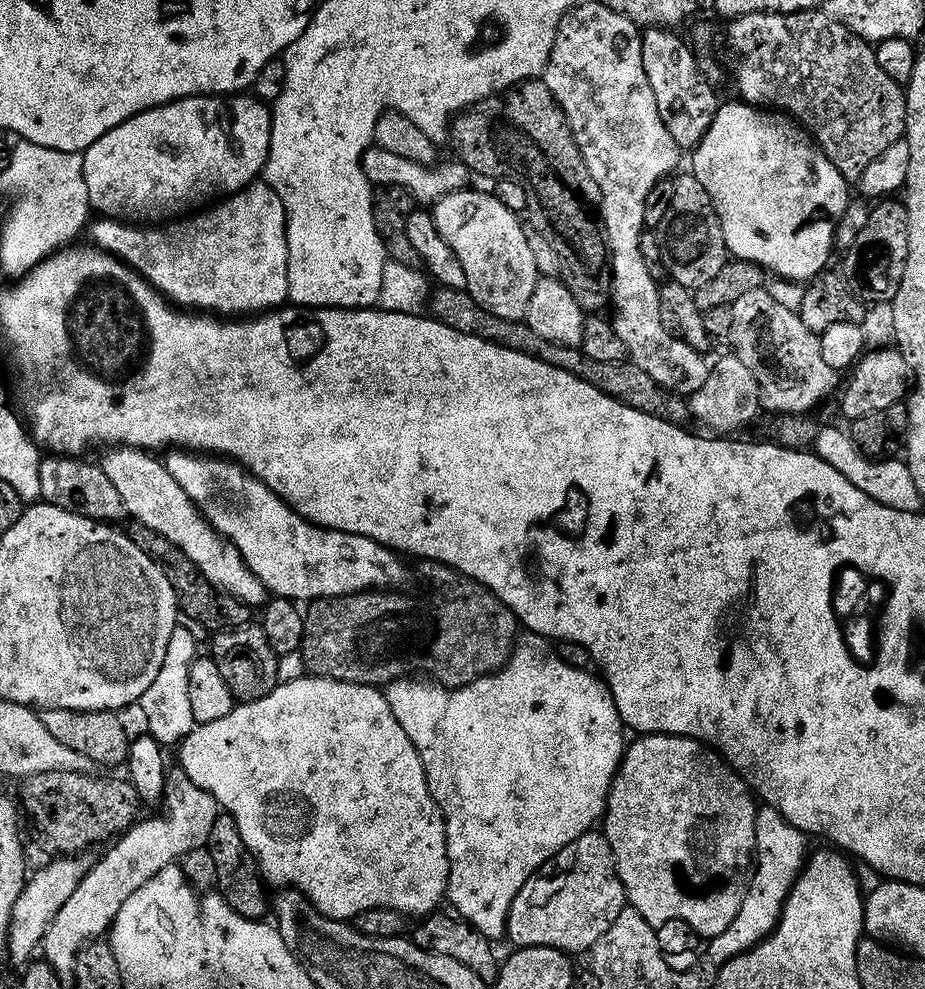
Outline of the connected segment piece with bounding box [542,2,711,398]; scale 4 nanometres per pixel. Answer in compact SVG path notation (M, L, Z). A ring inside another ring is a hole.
M599 2L593 4L577 3L562 18L562 22L558 26L558 34L554 42L554 50L550 54L550 62L548 69L545 70L542 77L545 86L550 90L550 94L554 94L554 98L558 102L560 109L566 114L568 125L572 127L572 133L576 136L578 146L582 150L582 158L586 162L586 166L590 170L590 174L594 178L594 182L598 182L598 190L602 194L602 202L600 210L604 218L604 230L608 241L608 250L612 261L612 303L611 307L616 308L616 316L614 315L614 323L618 330L618 338L622 338L622 342L626 342L628 354L631 363L636 364L642 370L646 370L646 374L650 374L650 378L654 378L654 382L658 382L658 386L662 386L666 390L676 393L678 396L691 398L696 393L700 393L710 374L710 364L701 353L692 349L686 341L680 339L679 335L670 333L666 330L666 326L662 322L662 314L665 309L660 303L661 285L650 276L650 272L646 270L646 262L643 261L642 250L640 249L640 239L645 235L646 225L646 198L650 198L650 190L654 190L654 186L658 186L662 181L669 179L673 174L672 171L680 164L680 156L682 149L674 142L674 138L670 138L670 130L666 130L666 122L662 122L662 114L658 114L658 102L654 102L654 90L650 90L650 78L646 78L646 66L642 66L642 42L644 41L641 29L637 24L624 17L622 14L615 13L614 10L608 9Z

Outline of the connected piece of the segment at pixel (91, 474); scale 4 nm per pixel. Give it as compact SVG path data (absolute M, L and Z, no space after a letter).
M48 454L43 457L41 469L39 471L39 482L42 485L40 500L50 506L58 506L58 510L73 512L79 516L85 516L88 520L98 520L101 524L109 526L115 525L115 520L125 519L128 516L126 506L122 502L122 497L118 494L118 489L114 487L114 482L110 482L106 470L99 464L87 464L87 459L73 458L70 456L58 456Z

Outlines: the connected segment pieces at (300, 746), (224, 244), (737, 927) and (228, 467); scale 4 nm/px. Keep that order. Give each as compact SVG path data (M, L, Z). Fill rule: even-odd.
M305 678L289 684L281 683L266 698L249 704L241 703L230 714L226 714L226 718L196 726L183 739L178 751L179 767L184 769L196 786L202 786L202 790L210 793L220 803L221 809L234 818L234 822L238 822L242 842L246 842L259 875L269 885L277 884L277 889L301 892L323 916L352 922L358 914L366 914L366 910L389 908L403 912L409 918L427 918L439 909L436 907L443 902L444 895L449 895L452 875L444 816L440 813L440 805L432 797L426 770L414 742L410 742L406 730L398 726L398 718L394 718L390 710L387 695L379 687L347 684L327 678Z
M267 183L249 184L245 191L221 199L195 218L180 218L167 226L133 226L128 222L107 218L97 221L90 228L91 243L130 265L161 296L181 309L219 314L224 318L248 318L253 314L283 308L289 303L288 215L282 206L282 198L278 198L276 191L268 187Z
M767 806L761 807L756 814L756 855L755 868L750 876L748 892L744 894L742 910L738 910L738 918L730 922L730 930L726 934L711 937L706 948L706 956L717 966L729 964L736 956L757 948L764 940L775 932L780 925L784 907L792 887L800 879L800 871L806 863L809 851L805 833L799 832L778 810ZM805 851L805 852L804 852Z
M187 450L167 453L166 463L170 474L186 490L186 494L203 512L208 523L228 541L236 545L249 570L261 579L273 597L295 602L329 600L335 596L353 596L369 590L400 590L408 580L408 568L401 557L384 544L345 532L332 532L318 528L304 520L278 494L274 494L257 476L241 465L215 454L197 454Z

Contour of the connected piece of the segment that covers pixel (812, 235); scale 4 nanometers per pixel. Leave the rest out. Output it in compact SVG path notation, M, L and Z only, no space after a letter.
M743 102L735 103L721 103L717 107L716 117L706 134L706 138L702 138L702 142L694 149L693 156L696 157L692 160L691 175L696 176L698 181L705 186L707 193L710 194L713 206L716 207L722 230L725 232L726 246L729 253L737 261L758 264L769 273L775 274L777 272L784 280L811 282L829 267L828 259L832 256L832 247L834 249L837 247L840 223L850 203L850 195L848 196L849 181L844 179L844 175L834 166L834 162L830 162L830 158L826 158L826 154L820 151L811 135L799 123L793 122L787 115L781 114L776 110L765 110L757 105Z

